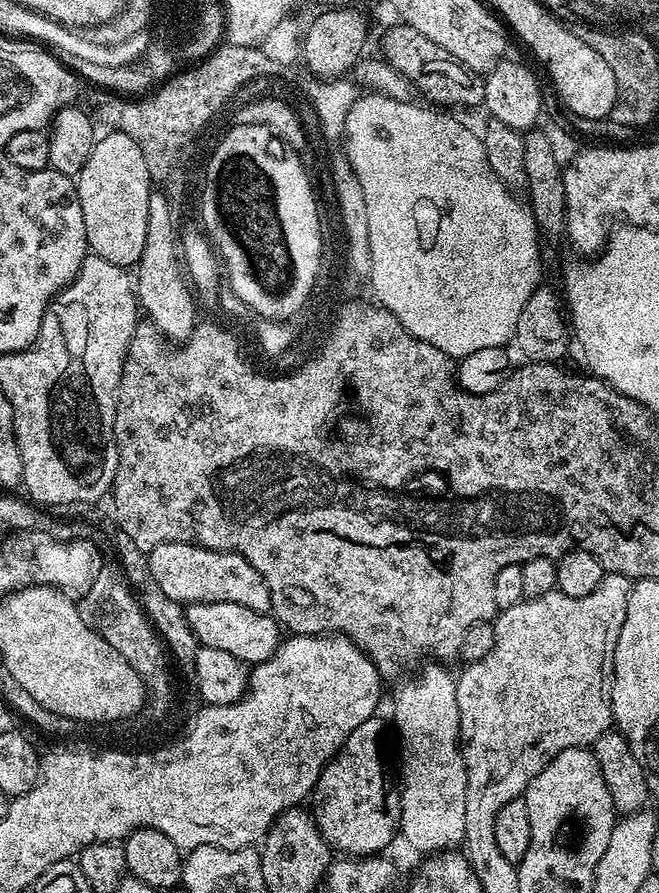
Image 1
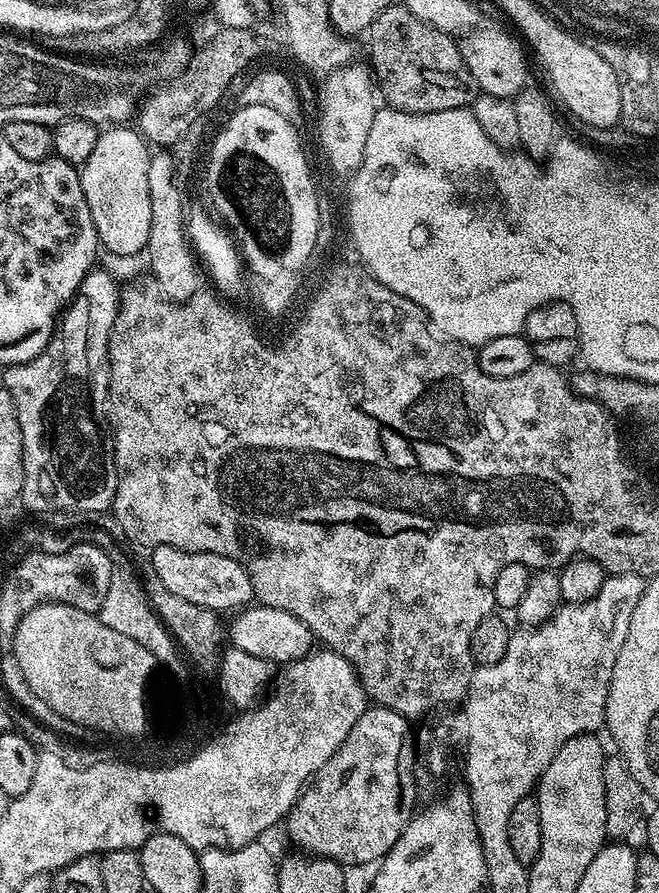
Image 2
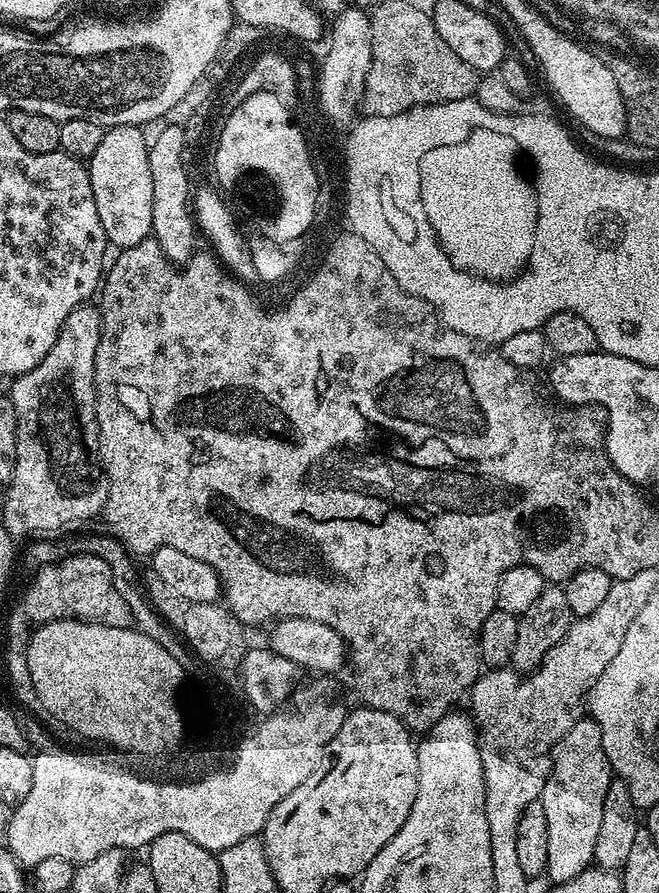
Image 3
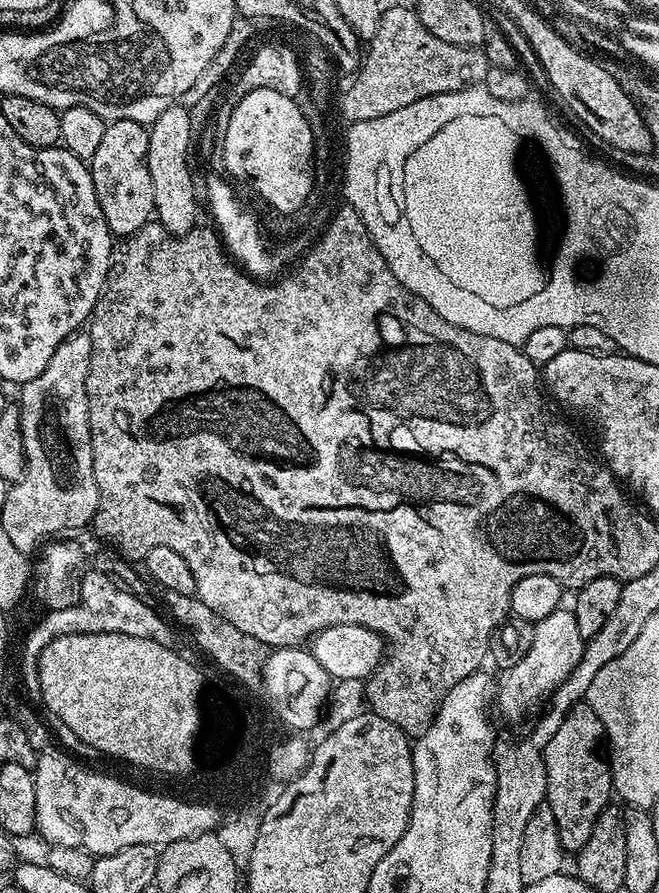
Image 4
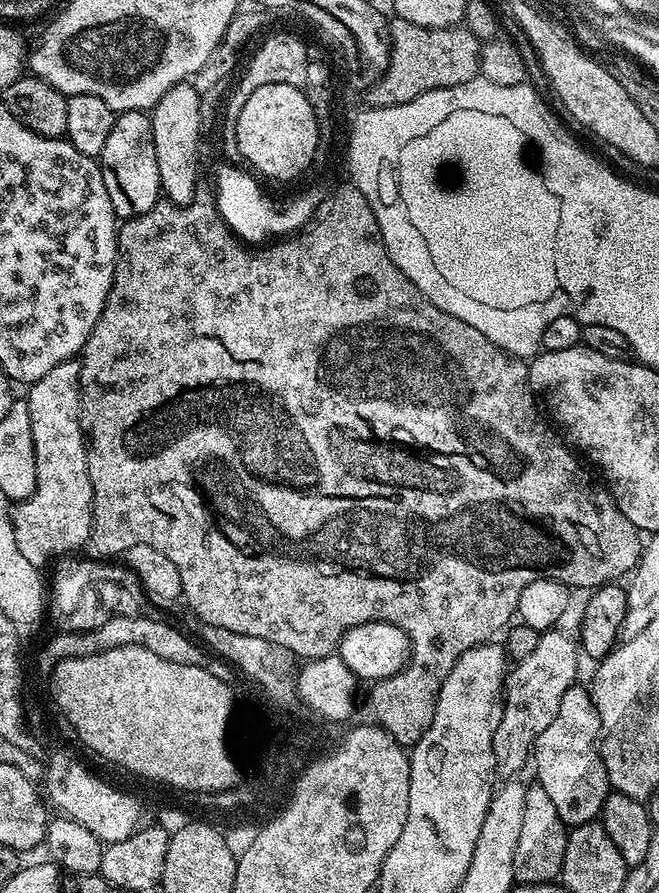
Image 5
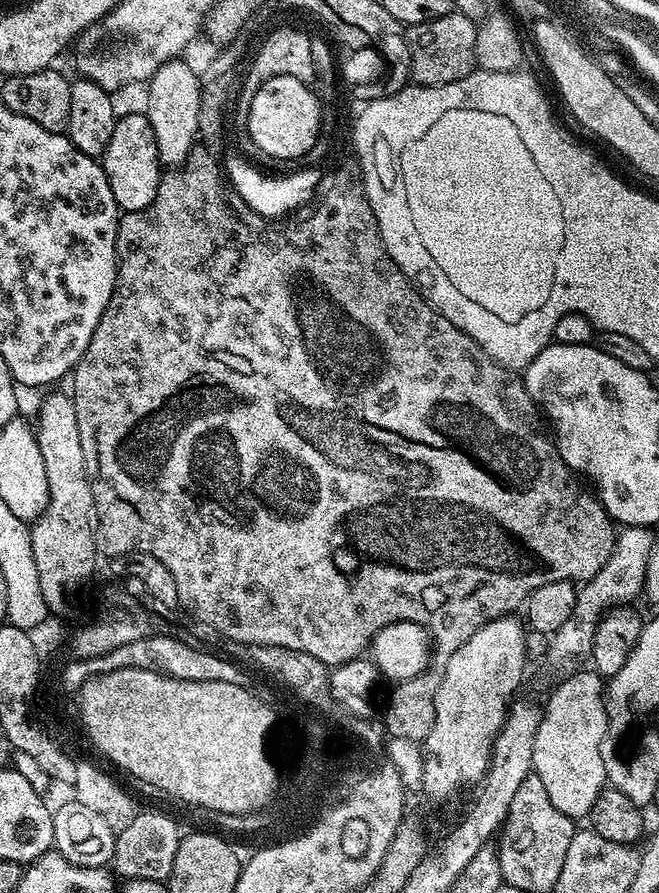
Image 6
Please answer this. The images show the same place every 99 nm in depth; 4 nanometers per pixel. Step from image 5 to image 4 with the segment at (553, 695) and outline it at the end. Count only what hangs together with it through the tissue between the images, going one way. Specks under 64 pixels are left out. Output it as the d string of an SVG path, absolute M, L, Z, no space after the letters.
M561 606L554 610L554 614L549 614L534 624L533 630L534 642L531 643L530 650L498 680L495 703L500 704L501 714L512 720L520 720L523 716L535 717L551 701L557 686L568 680L568 675L574 666L578 666L584 653L586 638L578 634L576 613L571 607Z

